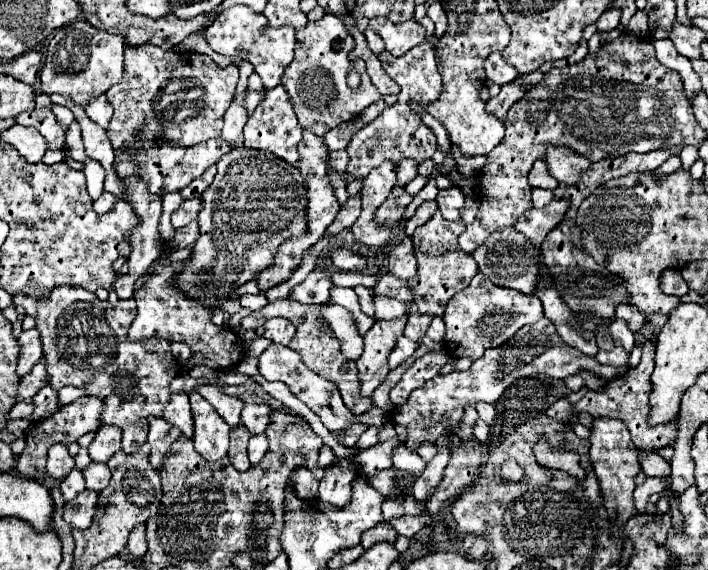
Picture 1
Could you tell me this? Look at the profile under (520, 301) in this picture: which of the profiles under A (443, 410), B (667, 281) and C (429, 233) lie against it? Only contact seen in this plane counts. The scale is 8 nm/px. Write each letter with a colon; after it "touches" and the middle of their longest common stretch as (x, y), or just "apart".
A: touches (508, 339)
B: apart
C: touches (458, 292)

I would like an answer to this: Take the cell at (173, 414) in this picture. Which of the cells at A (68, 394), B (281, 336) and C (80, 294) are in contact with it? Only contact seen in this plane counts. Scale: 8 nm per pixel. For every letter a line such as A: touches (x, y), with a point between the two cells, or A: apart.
A: apart
B: apart
C: touches (165, 404)

